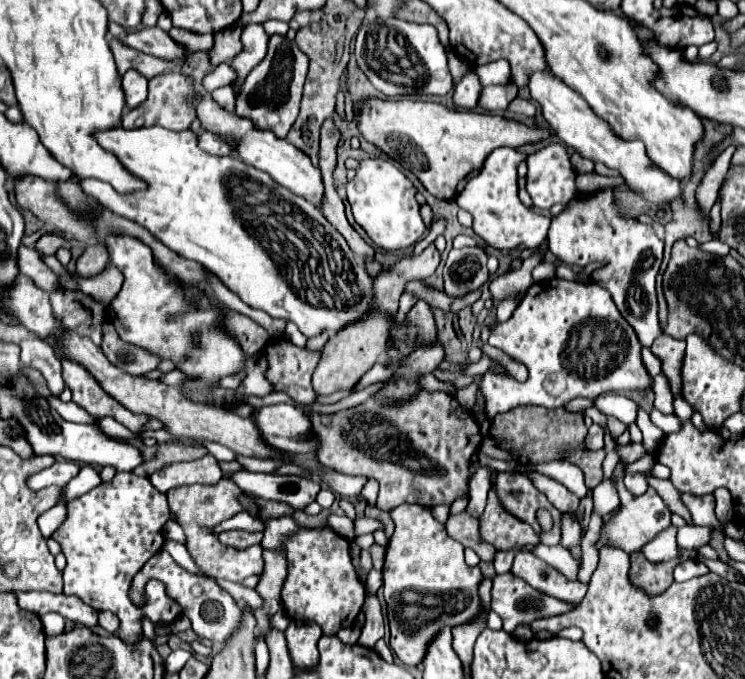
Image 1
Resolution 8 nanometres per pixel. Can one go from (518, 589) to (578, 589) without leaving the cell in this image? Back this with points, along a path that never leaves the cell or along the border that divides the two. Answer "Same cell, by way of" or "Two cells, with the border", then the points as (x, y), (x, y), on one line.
Two cells, with the border (510, 573), (515, 577), (520, 577), (531, 587), (537, 589), (537, 591), (545, 592), (552, 598), (562, 599), (564, 602), (574, 605)

